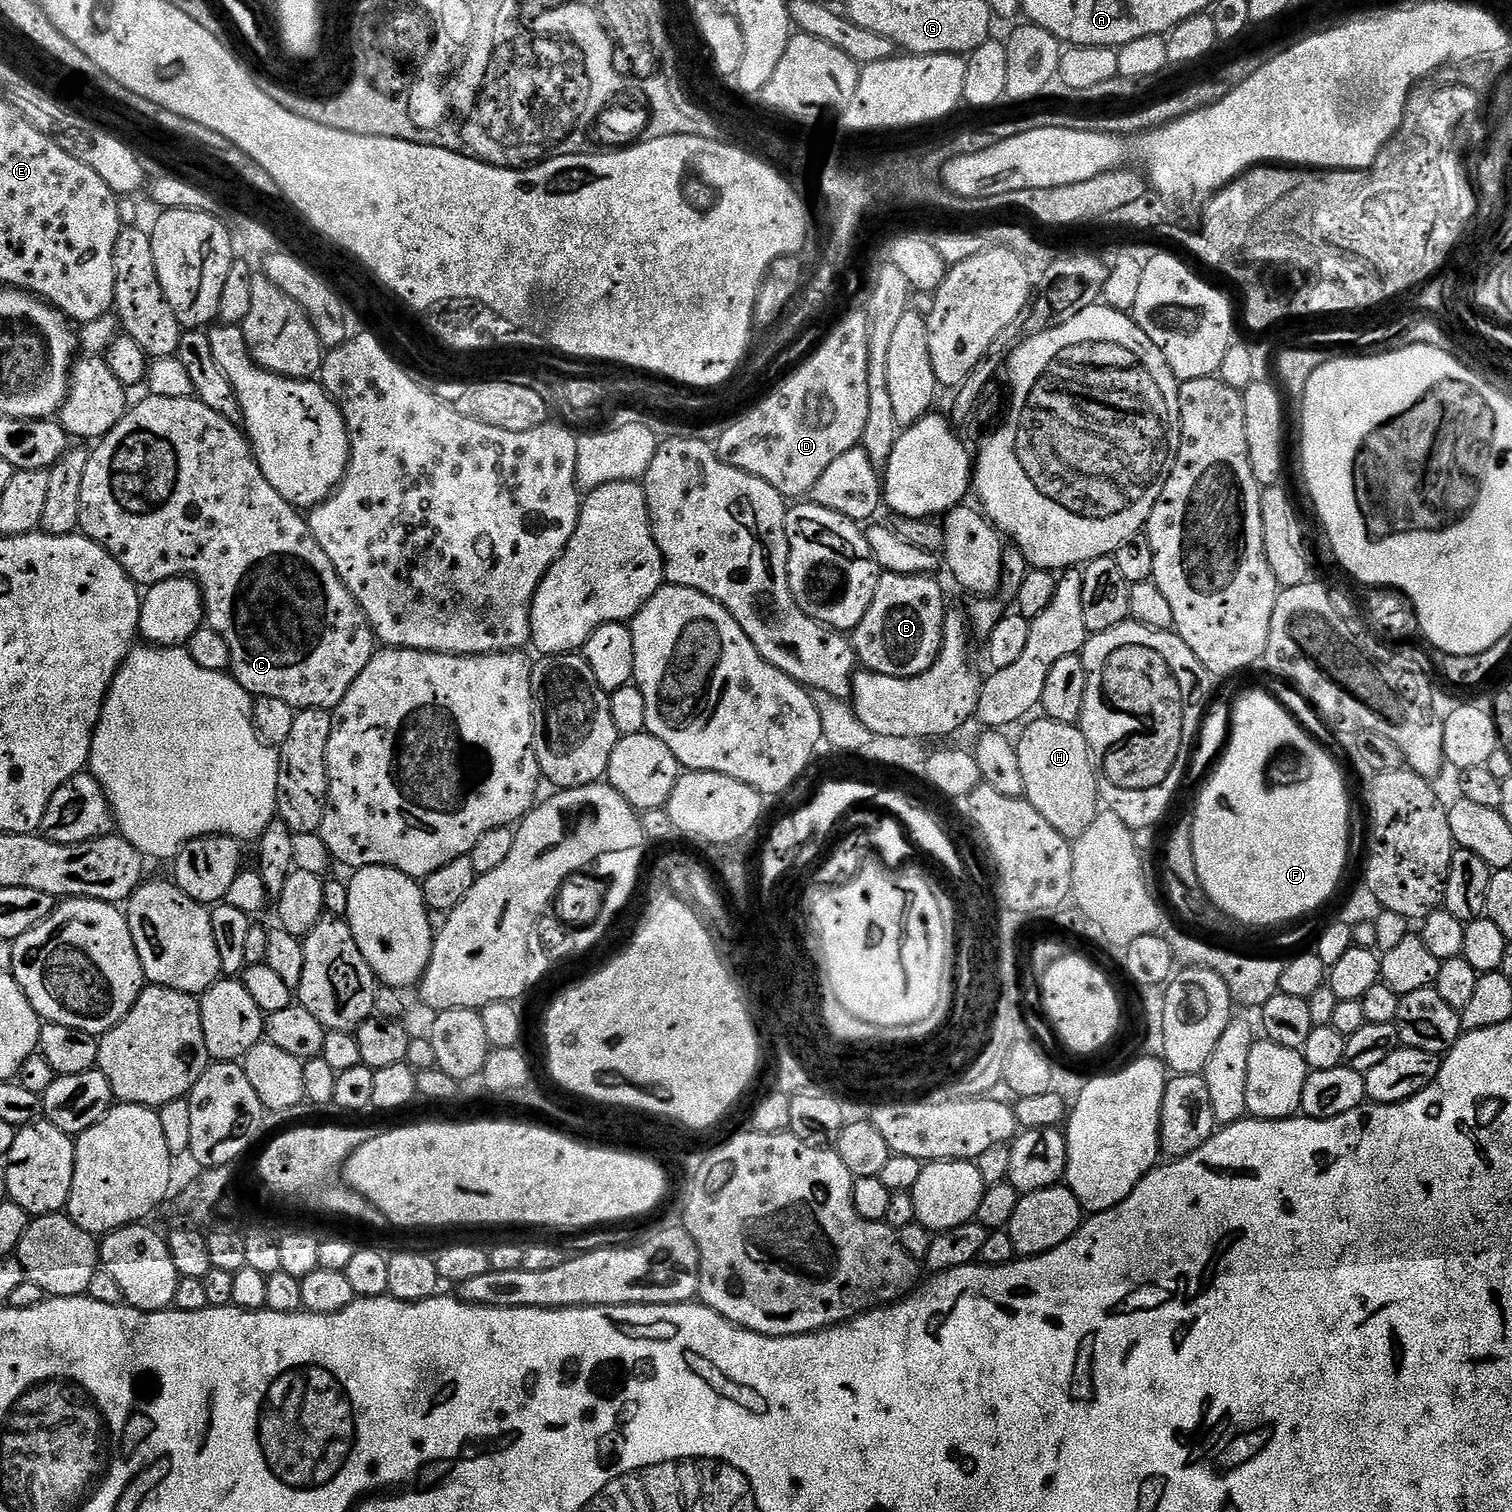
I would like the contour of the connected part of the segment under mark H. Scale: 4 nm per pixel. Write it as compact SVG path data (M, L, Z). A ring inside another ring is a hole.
M1039 719L1028 722L1033 724L1025 723L1024 733L1015 741L1022 769L1023 799L1028 800L1030 806L1034 806L1034 810L1058 830L1058 834L1072 842L1090 830L1090 822L1094 822L1102 804L1100 787L1096 785L1096 769L1091 763L1084 764L1090 746L1076 724Z

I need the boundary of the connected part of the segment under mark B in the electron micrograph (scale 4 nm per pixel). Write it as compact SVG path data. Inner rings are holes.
M884 572L881 575L878 590L874 590L874 602L870 602L870 610L866 610L866 618L862 618L862 622L858 622L858 626L850 633L852 649L856 652L857 661L867 671L898 678L910 678L934 666L934 662L940 656L940 647L944 641L944 613L946 611L944 592L940 589L936 578L932 574L915 576L914 574Z

